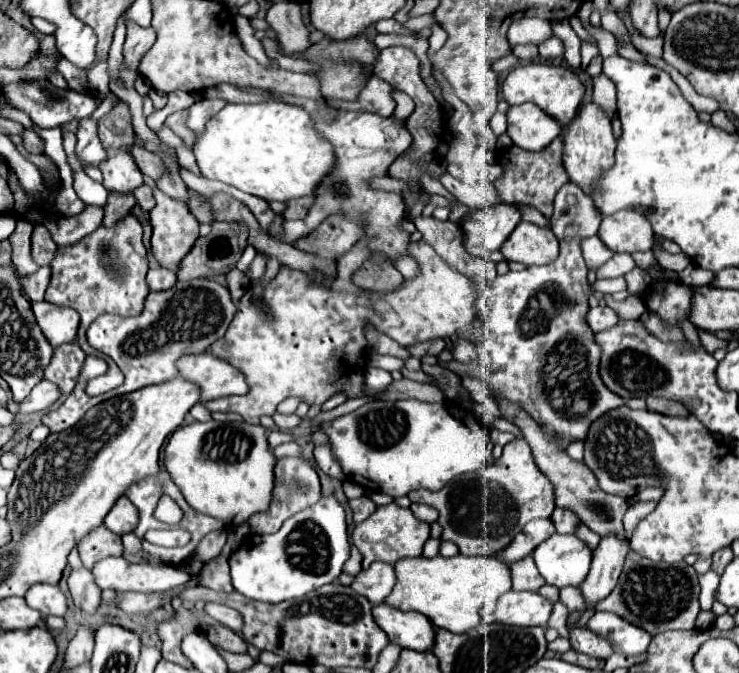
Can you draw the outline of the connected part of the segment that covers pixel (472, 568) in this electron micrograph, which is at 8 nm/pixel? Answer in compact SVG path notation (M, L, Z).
M415 557L395 563L397 583L385 603L401 611L419 611L431 619L433 625L451 633L467 633L479 625L495 623L497 599L511 591L509 565L495 557Z

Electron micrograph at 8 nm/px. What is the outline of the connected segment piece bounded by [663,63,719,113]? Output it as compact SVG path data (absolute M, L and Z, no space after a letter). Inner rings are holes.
M665 63L665 67L663 67L669 75L671 75L671 79L679 85L679 89L681 89L681 93L683 93L683 97L697 109L697 111L707 111L707 113L713 113L717 107L719 107L719 103L715 101L715 99L709 99L709 97L703 97L703 95L699 95L699 93L695 93L693 91L693 87L691 87L691 83L681 75L681 73L677 73L677 69L675 67L671 67L671 65L667 65Z

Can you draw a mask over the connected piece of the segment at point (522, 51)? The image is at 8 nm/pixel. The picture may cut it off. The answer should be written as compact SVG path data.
M517 45L513 47L513 55L517 55L521 61L533 61L537 59L537 47L535 45Z

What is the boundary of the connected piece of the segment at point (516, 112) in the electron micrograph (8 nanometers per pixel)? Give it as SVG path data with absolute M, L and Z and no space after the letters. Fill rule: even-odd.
M533 103L509 107L507 111L507 135L525 151L539 151L559 137L561 125L551 115L543 113Z

